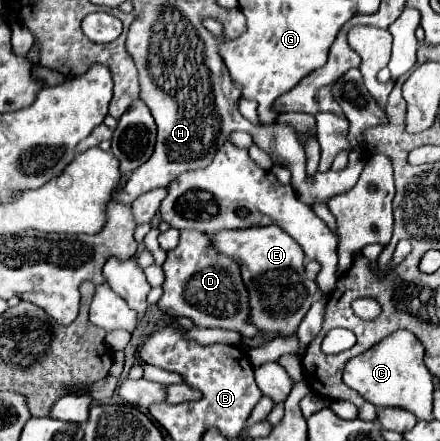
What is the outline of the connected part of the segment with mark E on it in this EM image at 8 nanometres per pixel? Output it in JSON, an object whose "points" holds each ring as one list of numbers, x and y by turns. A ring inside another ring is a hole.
{"points":[[265,225,219,231,213,235,213,245,221,253,237,259,237,263,241,265,241,275,245,279,245,285,249,287,253,325,257,325,263,333,297,331,301,319,319,293,317,283,307,279,305,275,305,255,299,243,293,241,281,227]]}

